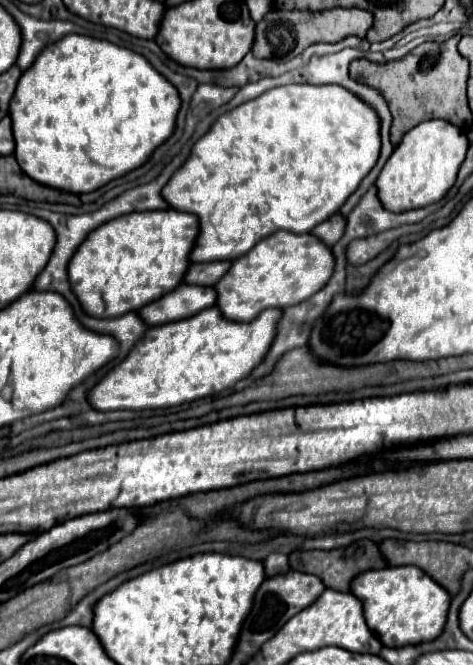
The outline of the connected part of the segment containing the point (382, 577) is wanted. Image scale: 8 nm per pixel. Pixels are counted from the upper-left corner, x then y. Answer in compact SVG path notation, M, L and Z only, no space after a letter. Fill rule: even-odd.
M385 567L359 573L351 581L351 593L363 603L363 615L367 627L383 641L385 647L415 645L419 641L431 641L447 619L449 593L443 591L431 577L419 567Z

